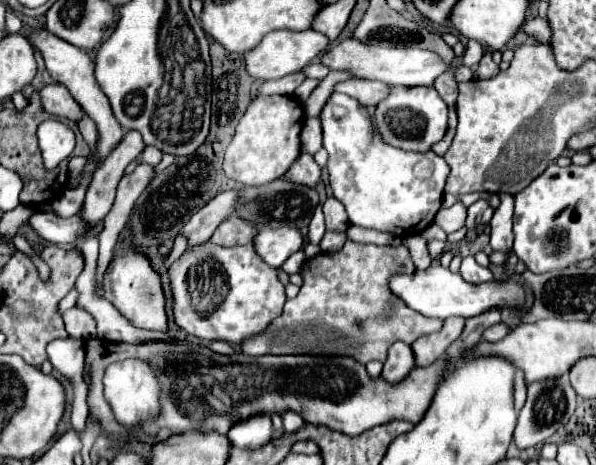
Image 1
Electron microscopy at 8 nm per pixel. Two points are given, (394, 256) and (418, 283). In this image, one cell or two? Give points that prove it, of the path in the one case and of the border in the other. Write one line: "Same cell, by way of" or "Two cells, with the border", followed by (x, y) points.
Two cells, with the border (416, 270), (412, 275), (394, 275), (389, 282), (392, 293), (395, 293), (402, 299), (410, 309), (421, 313), (424, 317), (444, 321)

